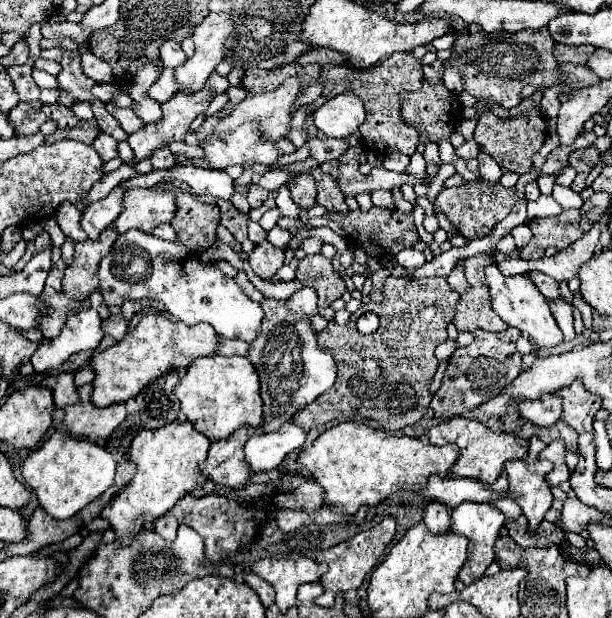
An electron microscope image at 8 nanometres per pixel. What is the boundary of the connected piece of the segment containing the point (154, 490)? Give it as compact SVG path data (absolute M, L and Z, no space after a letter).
M172 422L158 430L140 430L130 444L128 460L136 464L136 474L132 482L118 492L110 502L110 508L102 510L102 518L110 522L120 544L130 544L136 534L140 534L146 524L152 524L160 516L168 514L178 500L190 494L194 488L206 482L200 472L200 462L206 460L210 440L196 432L192 422Z

